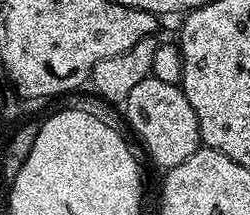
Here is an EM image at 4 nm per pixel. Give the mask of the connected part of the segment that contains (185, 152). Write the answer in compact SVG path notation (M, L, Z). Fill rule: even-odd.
M151 77L138 81L134 85L130 97L123 104L122 111L128 114L128 123L134 134L140 138L148 155L163 169L171 169L182 165L186 157L200 150L200 130L198 117L194 117L194 109L190 109L190 101L186 101L183 90L177 84L158 81Z

